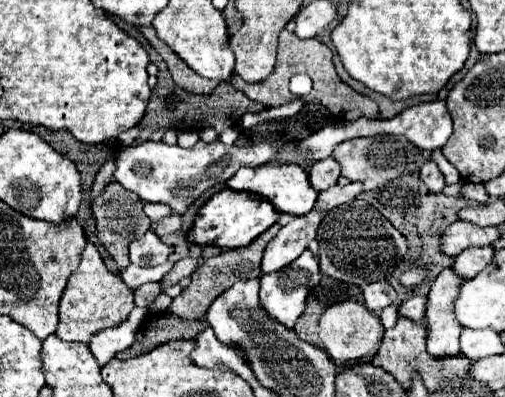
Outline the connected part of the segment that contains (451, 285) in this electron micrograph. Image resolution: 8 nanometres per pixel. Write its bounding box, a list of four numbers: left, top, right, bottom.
[427,267,465,357]

